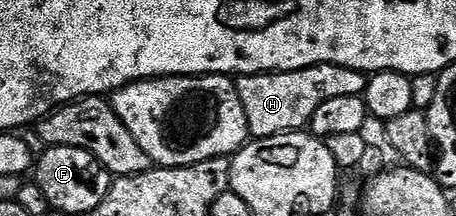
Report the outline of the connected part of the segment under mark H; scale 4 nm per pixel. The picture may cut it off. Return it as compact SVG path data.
M314 65L284 73L249 73L235 81L245 107L247 131L252 138L272 137L278 133L303 131L313 119L313 111L325 99L342 99L344 95L362 97L368 74L340 65Z

